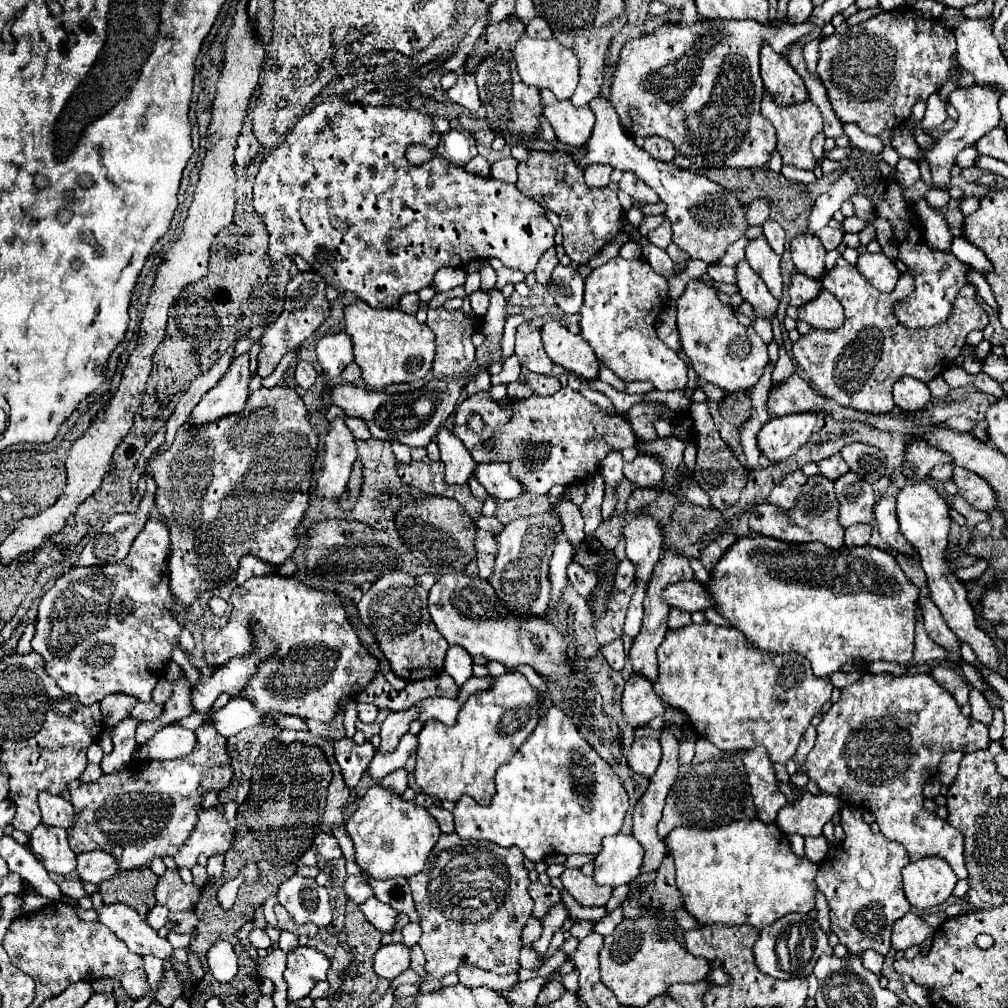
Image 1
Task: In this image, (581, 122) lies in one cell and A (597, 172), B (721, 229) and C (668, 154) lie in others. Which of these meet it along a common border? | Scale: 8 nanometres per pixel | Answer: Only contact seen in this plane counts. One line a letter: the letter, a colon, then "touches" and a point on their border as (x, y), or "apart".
A: apart
B: touches (593, 125)
C: apart

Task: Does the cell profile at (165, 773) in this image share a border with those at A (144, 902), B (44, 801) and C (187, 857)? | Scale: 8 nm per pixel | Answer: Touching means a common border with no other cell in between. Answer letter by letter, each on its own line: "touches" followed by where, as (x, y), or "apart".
A: touches (134, 869)
B: touches (74, 811)
C: touches (190, 834)

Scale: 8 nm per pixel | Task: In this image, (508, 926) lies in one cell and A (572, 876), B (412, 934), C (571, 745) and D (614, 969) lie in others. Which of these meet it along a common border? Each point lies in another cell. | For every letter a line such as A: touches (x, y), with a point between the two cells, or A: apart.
A: apart
B: touches (421, 932)
C: touches (491, 842)
D: apart

